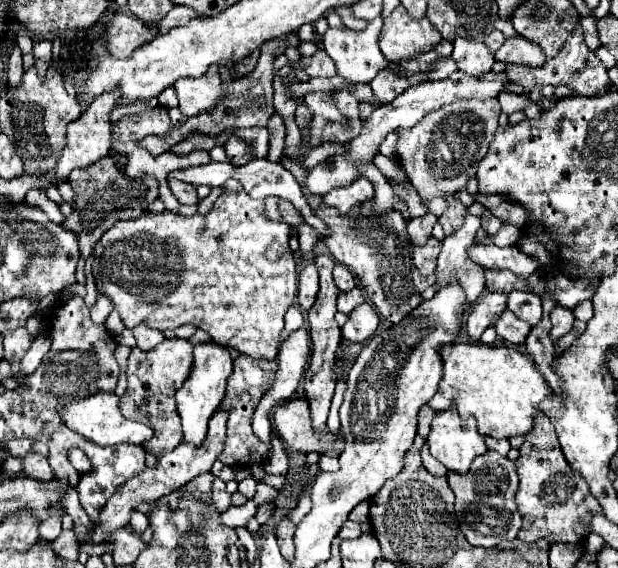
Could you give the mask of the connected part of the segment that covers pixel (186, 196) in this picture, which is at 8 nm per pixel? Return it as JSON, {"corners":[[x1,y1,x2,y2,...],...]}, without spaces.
{"corners":[[168,179,168,183,170,183,170,189,172,189,174,197,176,197,182,205,196,205,196,203,200,203,194,185,182,183,182,181,178,181,178,179]]}

